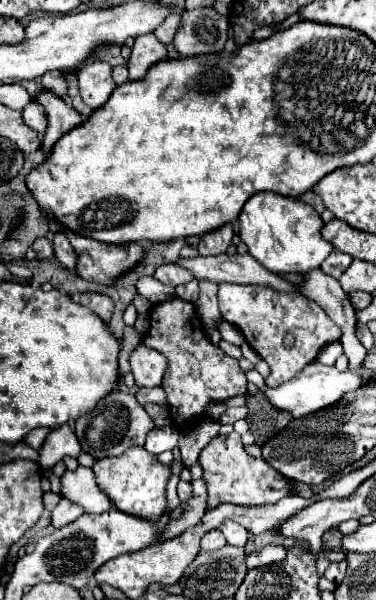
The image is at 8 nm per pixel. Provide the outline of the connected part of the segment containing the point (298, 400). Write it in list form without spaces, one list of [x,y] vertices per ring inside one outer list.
[[[314,361],[312,365],[306,365],[292,381],[286,381],[284,385],[280,385],[276,389],[266,387],[264,378],[255,368],[247,371],[245,374],[249,382],[256,383],[262,389],[262,393],[266,397],[270,397],[272,405],[276,405],[280,409],[288,409],[294,417],[310,415],[310,413],[316,413],[316,411],[320,411],[324,407],[336,405],[346,393],[350,393],[350,391],[360,387],[360,379],[354,373],[350,373],[350,371],[342,373],[334,365],[328,367],[328,365],[322,365],[318,361]]]

